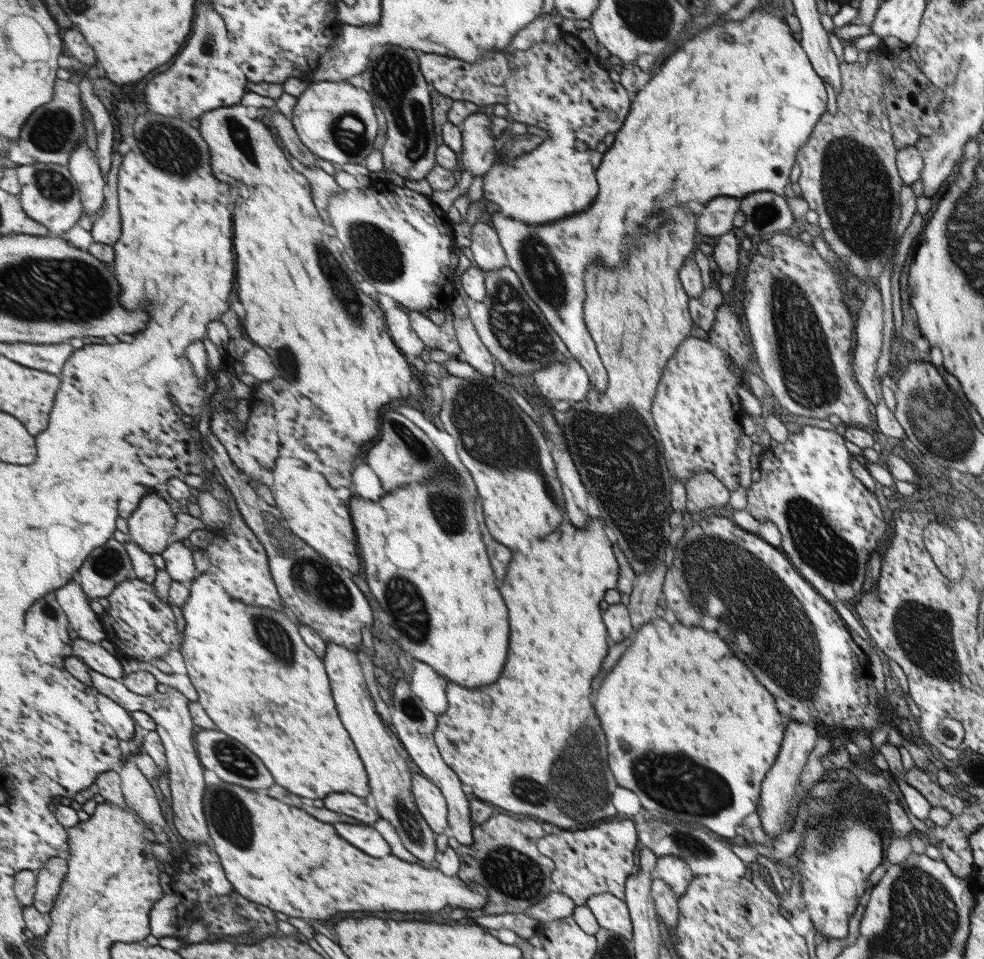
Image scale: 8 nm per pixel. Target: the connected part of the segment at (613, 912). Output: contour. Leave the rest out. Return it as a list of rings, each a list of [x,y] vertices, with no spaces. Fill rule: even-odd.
[[[606,892],[589,898],[587,906],[602,928],[611,930],[628,940],[633,937],[633,924],[625,901]]]

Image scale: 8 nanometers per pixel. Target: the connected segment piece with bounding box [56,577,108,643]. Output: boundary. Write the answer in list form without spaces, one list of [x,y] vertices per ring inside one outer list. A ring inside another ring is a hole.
[[[78,577],[56,593],[69,614],[70,624],[80,637],[95,643],[108,638],[101,615],[94,612],[92,602],[90,602],[91,598],[88,593],[84,592]]]

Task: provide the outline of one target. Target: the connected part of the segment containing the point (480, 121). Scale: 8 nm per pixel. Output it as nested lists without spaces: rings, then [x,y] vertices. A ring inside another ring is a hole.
[[[486,114],[470,115],[461,126],[463,132],[463,152],[458,153],[462,170],[474,176],[482,176],[494,165],[494,136],[491,129],[492,119]]]

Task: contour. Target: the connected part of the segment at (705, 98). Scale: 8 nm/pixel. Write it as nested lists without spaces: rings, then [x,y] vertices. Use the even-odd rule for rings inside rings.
[[[760,6],[758,9],[754,9],[752,13],[746,15],[744,19],[738,20],[738,22],[726,22],[726,24],[720,24],[720,26],[712,26],[710,30],[700,32],[698,36],[695,34],[694,38],[688,40],[676,54],[671,53],[670,56],[666,57],[663,64],[652,75],[651,81],[646,84],[645,88],[642,88],[640,91],[638,90],[638,93],[636,93],[636,99],[632,102],[632,109],[628,111],[623,128],[617,130],[614,144],[604,153],[599,170],[597,170],[600,189],[599,196],[596,197],[592,210],[586,210],[584,214],[578,213],[572,216],[572,218],[556,220],[556,222],[544,224],[544,226],[522,224],[522,222],[516,222],[512,218],[506,218],[500,212],[496,212],[492,216],[492,226],[498,232],[499,241],[507,256],[507,266],[518,275],[528,296],[542,311],[542,314],[544,314],[550,326],[555,330],[555,333],[564,341],[571,355],[584,367],[590,381],[590,389],[596,388],[596,390],[602,392],[606,390],[608,384],[607,370],[596,350],[597,346],[584,323],[584,313],[582,310],[582,304],[586,300],[586,290],[584,289],[585,273],[587,273],[587,269],[593,262],[605,264],[608,268],[617,268],[617,266],[625,264],[629,260],[629,252],[631,252],[631,248],[635,244],[634,236],[635,234],[639,234],[639,228],[643,224],[647,224],[646,220],[648,217],[656,216],[655,214],[660,213],[660,210],[672,208],[676,204],[680,206],[680,204],[686,204],[690,200],[696,200],[698,204],[704,205],[709,204],[710,200],[713,200],[717,196],[740,199],[747,196],[747,194],[763,192],[763,190],[772,191],[780,196],[784,196],[784,188],[788,184],[788,178],[790,178],[790,172],[792,172],[796,155],[808,143],[808,137],[812,135],[816,123],[820,121],[820,116],[826,112],[826,104],[828,104],[824,82],[812,70],[812,66],[808,62],[807,51],[803,49],[800,42],[794,39],[793,33],[782,18],[776,18],[774,14],[770,14],[770,10],[764,12],[764,9]],[[658,198],[662,198],[664,202],[672,202],[672,204],[658,204]]]

